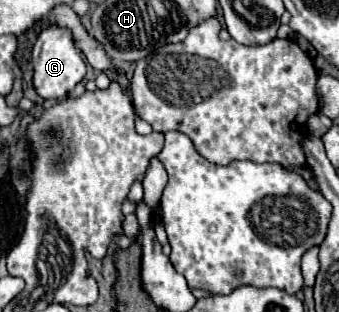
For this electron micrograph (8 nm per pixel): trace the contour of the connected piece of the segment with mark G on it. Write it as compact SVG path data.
M51 23L51 27L47 27L45 31L41 31L41 35L37 37L35 45L33 45L33 83L35 83L35 91L43 97L43 99L53 99L53 97L65 97L69 91L73 91L73 87L85 77L87 73L87 65L81 57L81 51L75 45L75 39L71 35L69 29L59 27L57 23Z

